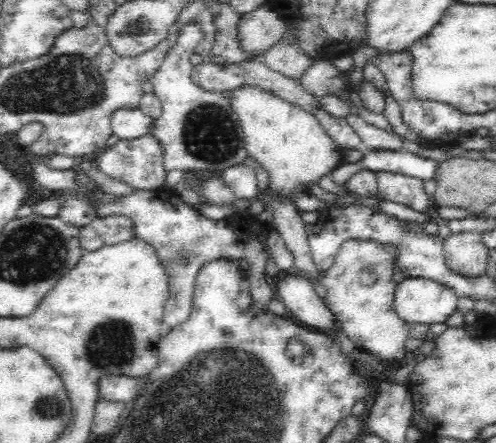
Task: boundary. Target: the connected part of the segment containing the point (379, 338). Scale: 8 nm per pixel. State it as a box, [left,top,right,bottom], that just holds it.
[319,239,413,363]

